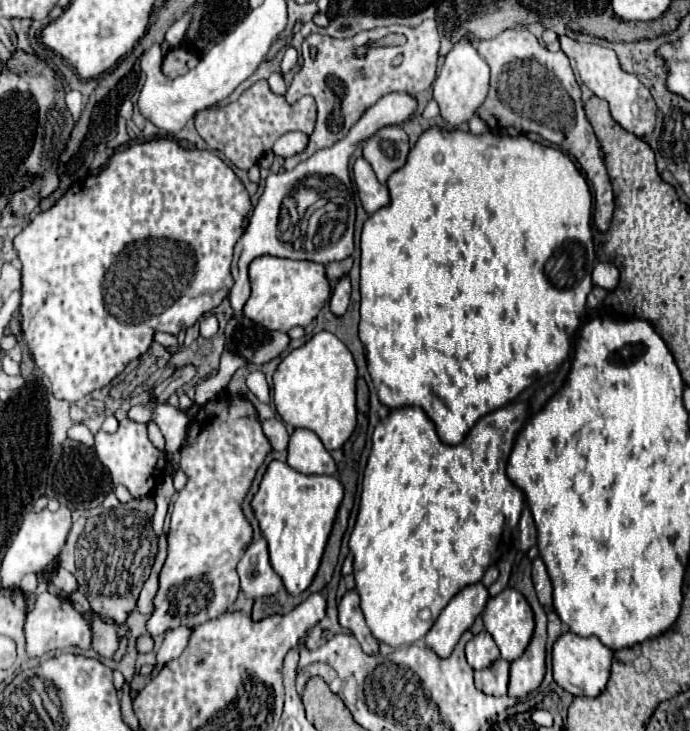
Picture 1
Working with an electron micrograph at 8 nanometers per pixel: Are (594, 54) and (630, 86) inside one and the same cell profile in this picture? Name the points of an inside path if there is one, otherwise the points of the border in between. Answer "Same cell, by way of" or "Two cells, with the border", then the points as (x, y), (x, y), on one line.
Same cell, by way of (613, 71)

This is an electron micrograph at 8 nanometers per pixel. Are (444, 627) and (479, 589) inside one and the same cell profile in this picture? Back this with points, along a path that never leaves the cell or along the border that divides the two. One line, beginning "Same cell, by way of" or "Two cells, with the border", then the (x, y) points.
Same cell, by way of (467, 596)

